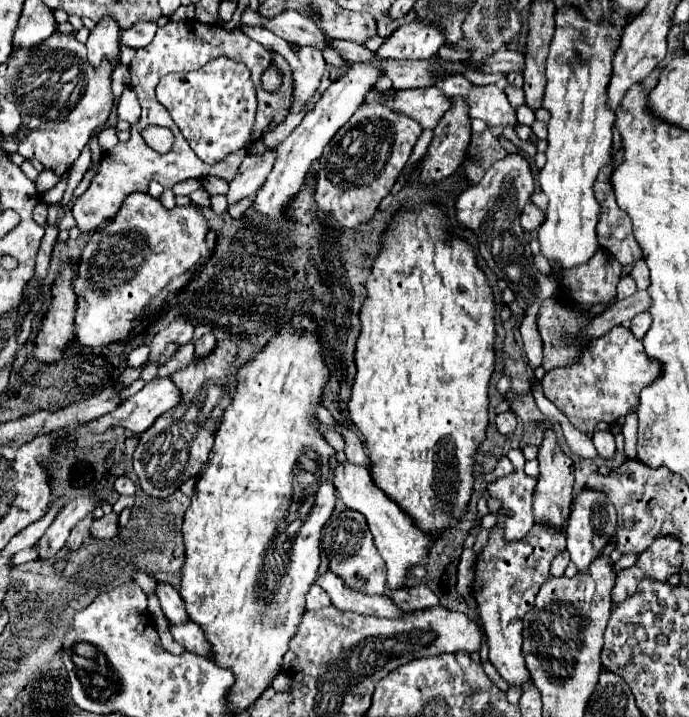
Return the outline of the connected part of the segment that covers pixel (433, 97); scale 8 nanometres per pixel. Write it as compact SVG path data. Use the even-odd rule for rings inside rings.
M424 87L424 89L396 89L396 97L384 97L376 89L370 89L366 93L366 103L380 103L394 113L412 117L418 121L424 129L434 129L440 121L440 117L448 111L450 107L450 97L442 95L434 87Z

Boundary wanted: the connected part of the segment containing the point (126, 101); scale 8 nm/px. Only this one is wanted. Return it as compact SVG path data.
M126 89L120 97L120 105L118 105L118 119L124 119L128 123L138 123L140 119L140 103L138 97L132 89Z

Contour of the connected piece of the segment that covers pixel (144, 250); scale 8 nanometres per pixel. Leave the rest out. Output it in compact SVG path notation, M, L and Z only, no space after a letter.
M130 193L116 217L88 239L78 263L76 339L98 347L126 337L138 319L166 299L168 291L189 283L194 273L190 269L208 259L208 229L208 221L194 203L164 209L150 193Z

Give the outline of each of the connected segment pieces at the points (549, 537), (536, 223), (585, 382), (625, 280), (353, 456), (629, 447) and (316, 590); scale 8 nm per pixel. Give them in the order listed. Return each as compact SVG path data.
M534 524L532 533L528 533L524 541L504 541L500 533L492 533L488 545L478 555L474 581L478 589L474 591L474 599L486 631L490 663L508 685L526 685L530 681L530 673L522 655L522 617L532 609L534 597L542 583L548 581L550 563L564 549L566 535L562 531L544 529L542 525Z
M528 203L528 205L524 207L524 213L520 215L520 225L522 225L524 231L534 231L534 229L540 227L542 219L544 219L544 213L542 213L536 205Z
M612 327L604 337L592 339L588 347L582 349L578 361L574 361L568 367L556 367L548 371L542 379L544 395L572 421L572 425L582 433L594 433L598 423L612 423L618 417L626 415L630 409L638 407L638 393L650 385L660 375L660 363L650 359L642 347L642 341L638 341L628 327Z
M624 275L624 277L620 279L620 283L618 283L616 293L618 293L618 299L626 299L626 297L634 295L634 293L636 293L636 283L634 283L634 279L632 279L630 275Z
M342 431L342 437L346 441L346 457L348 461L356 463L356 465L364 465L364 467L370 467L370 457L364 453L364 447L362 447L362 441L352 433L352 431Z
M636 411L628 413L622 425L622 433L624 433L624 447L626 447L626 455L630 455L630 459L638 459L636 457L636 427L638 427L638 417Z
M314 583L306 593L306 609L324 609L330 605L332 601L328 601L328 593L324 593L324 589Z

